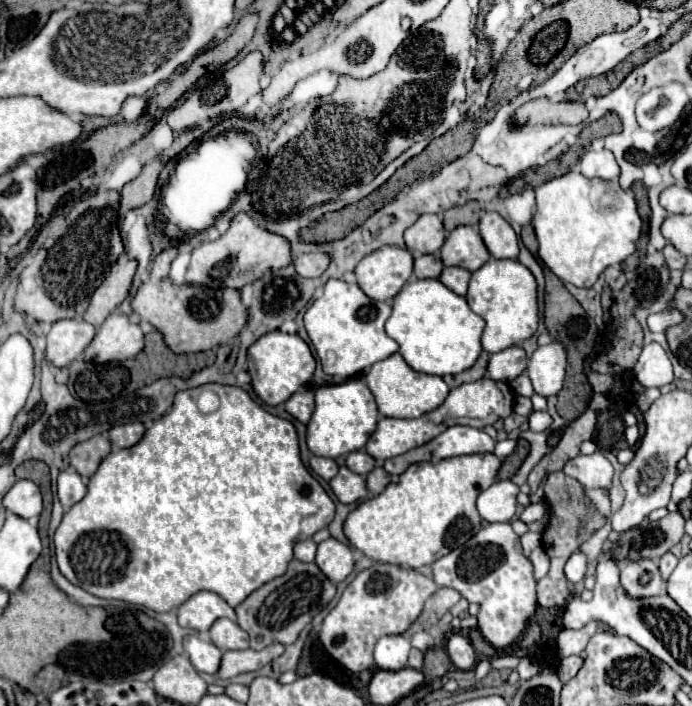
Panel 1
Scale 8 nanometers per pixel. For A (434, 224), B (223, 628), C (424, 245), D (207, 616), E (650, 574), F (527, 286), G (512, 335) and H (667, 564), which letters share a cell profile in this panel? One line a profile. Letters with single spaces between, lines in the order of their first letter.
A C
B
D
E
F G
H

